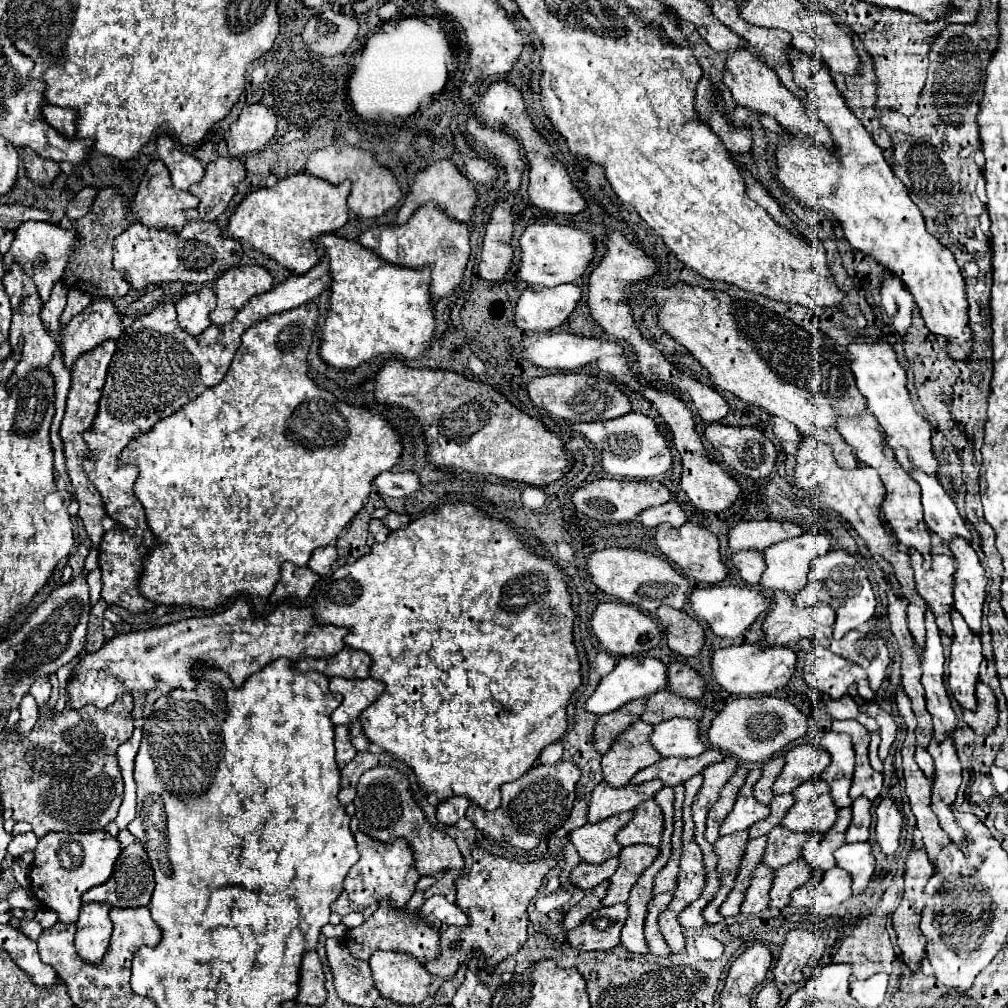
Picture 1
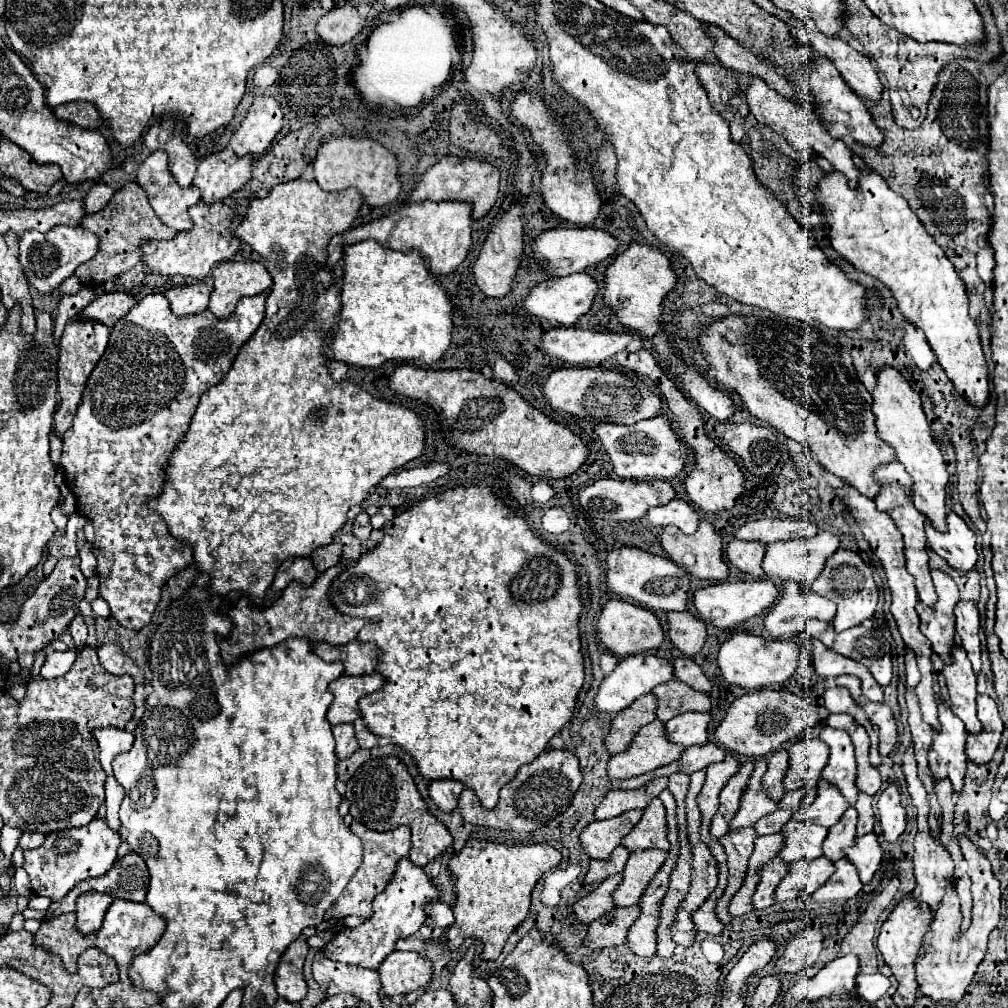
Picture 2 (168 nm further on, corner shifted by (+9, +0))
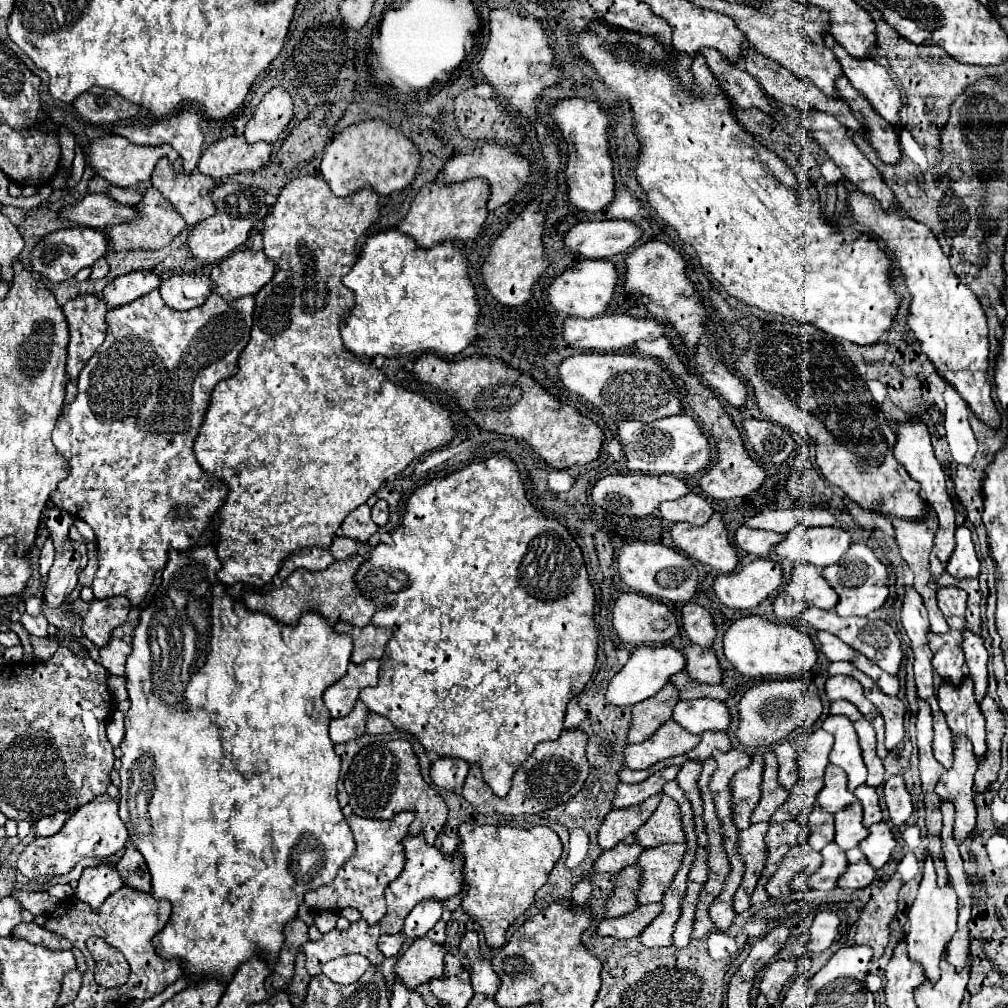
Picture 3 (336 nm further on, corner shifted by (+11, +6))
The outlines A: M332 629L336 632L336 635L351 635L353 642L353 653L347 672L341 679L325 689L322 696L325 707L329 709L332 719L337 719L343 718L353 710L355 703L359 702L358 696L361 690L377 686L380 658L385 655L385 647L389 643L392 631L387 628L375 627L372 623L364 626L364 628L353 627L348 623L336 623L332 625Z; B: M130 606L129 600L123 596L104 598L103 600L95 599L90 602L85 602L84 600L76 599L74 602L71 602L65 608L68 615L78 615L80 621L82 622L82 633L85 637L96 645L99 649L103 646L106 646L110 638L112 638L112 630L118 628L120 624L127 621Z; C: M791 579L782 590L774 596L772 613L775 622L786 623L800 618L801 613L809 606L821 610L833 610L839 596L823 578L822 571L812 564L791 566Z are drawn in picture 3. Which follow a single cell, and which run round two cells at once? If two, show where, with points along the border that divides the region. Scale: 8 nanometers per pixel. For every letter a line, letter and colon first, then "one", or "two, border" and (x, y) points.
A: two, border (379, 659), (367, 659), (362, 663), (351, 662)
B: one
C: one

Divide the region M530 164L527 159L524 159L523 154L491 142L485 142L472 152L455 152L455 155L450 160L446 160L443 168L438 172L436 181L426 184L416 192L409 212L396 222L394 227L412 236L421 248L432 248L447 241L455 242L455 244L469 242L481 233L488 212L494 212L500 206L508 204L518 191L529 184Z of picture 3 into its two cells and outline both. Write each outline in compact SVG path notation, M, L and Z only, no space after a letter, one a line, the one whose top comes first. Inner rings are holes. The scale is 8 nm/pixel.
M485 142L472 152L455 152L455 155L450 160L446 160L443 168L438 172L436 181L443 184L455 184L456 182L474 180L474 178L488 181L490 198L487 201L487 211L494 212L500 206L512 201L516 193L529 184L531 179L530 164L521 153L495 143Z
M482 178L443 184L438 181L430 182L416 192L415 199L401 220L394 224L400 232L415 239L418 247L432 248L450 241L461 244L469 242L481 233L488 216L487 201L490 198L488 181Z

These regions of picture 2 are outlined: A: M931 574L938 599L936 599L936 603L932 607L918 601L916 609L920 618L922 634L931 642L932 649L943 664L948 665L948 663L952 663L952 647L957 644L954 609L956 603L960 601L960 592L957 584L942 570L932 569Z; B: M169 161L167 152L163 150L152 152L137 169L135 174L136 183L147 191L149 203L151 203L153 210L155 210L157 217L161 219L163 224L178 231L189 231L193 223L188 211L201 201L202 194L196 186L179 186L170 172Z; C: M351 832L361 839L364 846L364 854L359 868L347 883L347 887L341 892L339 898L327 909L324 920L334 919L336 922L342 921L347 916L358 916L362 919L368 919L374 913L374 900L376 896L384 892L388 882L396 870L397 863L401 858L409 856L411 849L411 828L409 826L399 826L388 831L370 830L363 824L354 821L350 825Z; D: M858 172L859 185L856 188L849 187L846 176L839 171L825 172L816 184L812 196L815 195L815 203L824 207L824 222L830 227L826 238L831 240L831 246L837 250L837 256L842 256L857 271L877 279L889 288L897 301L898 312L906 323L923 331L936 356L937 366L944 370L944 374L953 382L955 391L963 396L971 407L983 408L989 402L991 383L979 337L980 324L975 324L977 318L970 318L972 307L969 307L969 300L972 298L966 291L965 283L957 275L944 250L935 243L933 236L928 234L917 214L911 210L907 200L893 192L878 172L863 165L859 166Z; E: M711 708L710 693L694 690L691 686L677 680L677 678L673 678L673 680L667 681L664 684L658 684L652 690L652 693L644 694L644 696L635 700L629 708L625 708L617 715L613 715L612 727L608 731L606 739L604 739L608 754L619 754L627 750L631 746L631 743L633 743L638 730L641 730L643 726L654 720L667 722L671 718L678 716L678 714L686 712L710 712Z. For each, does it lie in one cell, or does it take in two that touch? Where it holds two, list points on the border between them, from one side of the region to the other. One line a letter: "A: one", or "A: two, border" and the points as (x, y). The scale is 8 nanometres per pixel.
A: one
B: one
C: one
D: one
E: two, border (652, 692), (657, 701), (654, 709), (656, 719)

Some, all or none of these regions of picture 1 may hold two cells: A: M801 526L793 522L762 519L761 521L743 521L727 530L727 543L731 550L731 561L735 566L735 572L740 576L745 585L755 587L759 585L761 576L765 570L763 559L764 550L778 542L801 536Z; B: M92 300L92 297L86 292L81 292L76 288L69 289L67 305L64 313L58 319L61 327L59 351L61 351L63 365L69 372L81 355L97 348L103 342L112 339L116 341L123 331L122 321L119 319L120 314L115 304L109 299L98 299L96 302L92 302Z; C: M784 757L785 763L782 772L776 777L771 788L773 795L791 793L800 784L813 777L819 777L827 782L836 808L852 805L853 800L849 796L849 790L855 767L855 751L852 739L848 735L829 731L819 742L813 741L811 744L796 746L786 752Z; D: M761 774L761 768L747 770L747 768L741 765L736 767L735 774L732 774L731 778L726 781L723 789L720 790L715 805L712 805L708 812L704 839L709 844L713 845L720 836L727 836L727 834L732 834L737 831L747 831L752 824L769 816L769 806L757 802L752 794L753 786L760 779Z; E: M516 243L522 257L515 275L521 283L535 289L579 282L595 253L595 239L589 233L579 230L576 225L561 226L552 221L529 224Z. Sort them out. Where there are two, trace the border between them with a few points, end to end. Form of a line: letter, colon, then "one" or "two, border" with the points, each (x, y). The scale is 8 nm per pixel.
A: two, border (732, 553), (741, 549), (756, 549), (762, 553)
B: two, border (92, 302), (76, 313), (61, 327)
C: two, border (818, 742), (830, 756), (828, 764), (819, 776)
D: two, border (749, 770), (739, 787), (731, 809), (718, 828), (720, 835)
E: one

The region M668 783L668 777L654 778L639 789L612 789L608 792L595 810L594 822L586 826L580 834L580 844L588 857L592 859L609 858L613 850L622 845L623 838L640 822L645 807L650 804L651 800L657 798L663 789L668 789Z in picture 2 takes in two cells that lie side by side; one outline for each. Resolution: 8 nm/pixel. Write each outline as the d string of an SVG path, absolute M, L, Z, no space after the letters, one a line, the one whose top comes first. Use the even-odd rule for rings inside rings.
M668 777L654 778L639 789L612 789L595 810L595 819L607 820L635 809L645 809L663 789L668 789Z
M635 809L607 820L591 822L580 834L583 851L592 859L607 859L622 845L622 840L643 817L644 809Z

